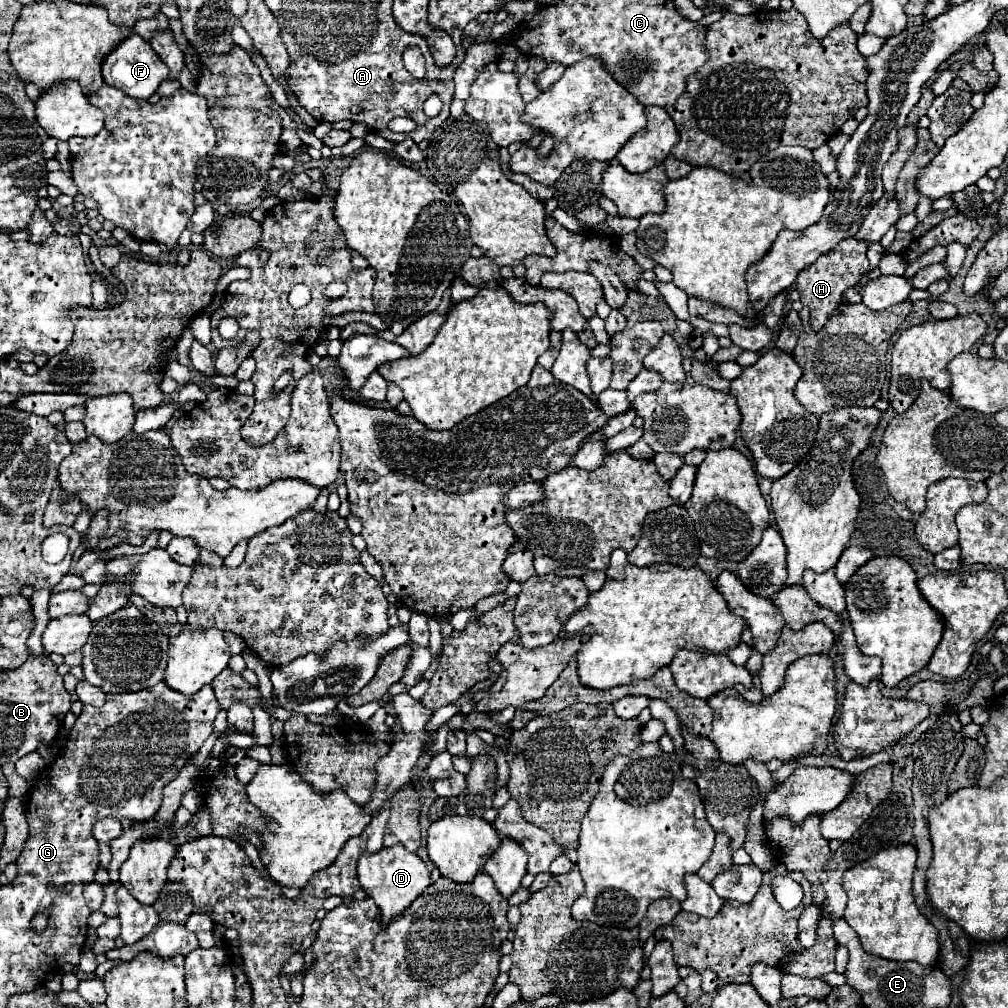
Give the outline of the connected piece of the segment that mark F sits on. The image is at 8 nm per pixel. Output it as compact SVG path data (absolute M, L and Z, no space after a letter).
M131 33L127 39L123 39L105 59L103 59L103 65L101 65L101 71L103 71L103 79L105 83L125 91L129 97L135 97L135 99L149 99L161 81L167 79L167 65L157 57L157 53L153 53L153 47L143 41L137 33Z

